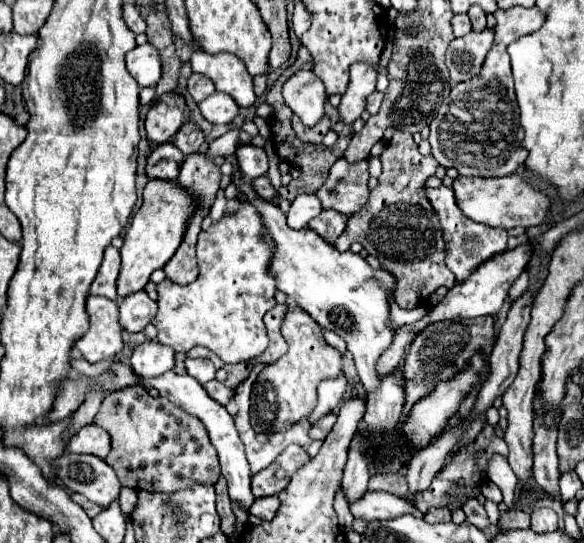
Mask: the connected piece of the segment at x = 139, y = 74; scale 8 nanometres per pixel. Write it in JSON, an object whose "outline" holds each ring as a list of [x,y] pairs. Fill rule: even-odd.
{"outline":[[[152,43],[136,47],[126,53],[126,67],[140,87],[156,87],[162,75],[160,53]]]}

